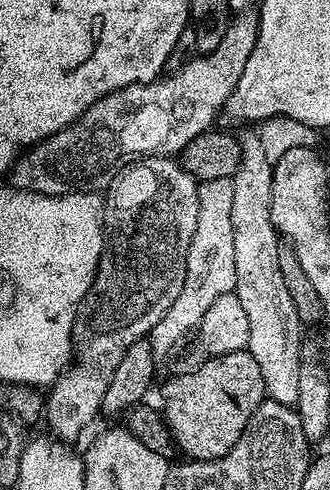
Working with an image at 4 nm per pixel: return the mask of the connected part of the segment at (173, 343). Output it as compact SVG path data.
M231 179L208 180L198 187L200 214L196 216L196 232L192 232L192 244L188 244L188 264L184 276L184 288L180 288L180 296L176 296L172 308L164 312L164 316L151 328L148 341L154 350L155 359L162 360L166 353L173 351L185 339L185 334L193 335L204 320L204 312L212 308L213 301L224 294L234 293L236 284L236 248L232 232L232 196L230 195Z

